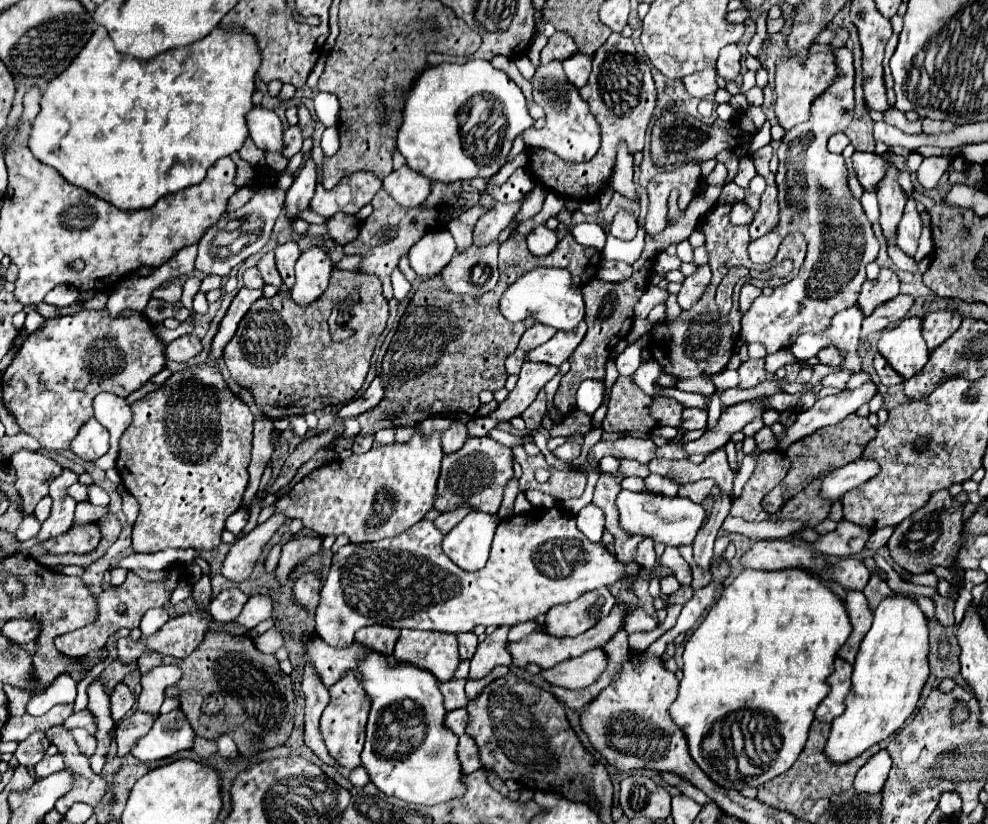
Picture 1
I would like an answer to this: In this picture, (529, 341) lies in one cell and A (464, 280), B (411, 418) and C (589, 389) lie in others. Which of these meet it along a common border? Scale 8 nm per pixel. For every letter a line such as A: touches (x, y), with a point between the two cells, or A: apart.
A: apart
B: touches (524, 332)
C: apart

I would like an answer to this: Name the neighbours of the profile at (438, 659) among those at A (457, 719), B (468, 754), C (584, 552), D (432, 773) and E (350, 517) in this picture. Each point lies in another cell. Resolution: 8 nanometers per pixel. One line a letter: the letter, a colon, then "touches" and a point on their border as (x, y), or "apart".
A: apart
B: apart
C: touches (428, 630)
D: touches (417, 666)
E: apart

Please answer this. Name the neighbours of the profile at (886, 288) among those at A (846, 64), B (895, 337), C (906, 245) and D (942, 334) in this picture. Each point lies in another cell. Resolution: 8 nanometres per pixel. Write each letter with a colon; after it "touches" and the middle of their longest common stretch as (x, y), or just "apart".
A: touches (859, 291)
B: apart
C: apart
D: apart

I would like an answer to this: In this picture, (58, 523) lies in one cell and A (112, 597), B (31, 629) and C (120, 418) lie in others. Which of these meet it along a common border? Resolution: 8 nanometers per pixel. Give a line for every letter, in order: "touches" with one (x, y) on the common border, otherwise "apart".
A: apart
B: apart
C: apart

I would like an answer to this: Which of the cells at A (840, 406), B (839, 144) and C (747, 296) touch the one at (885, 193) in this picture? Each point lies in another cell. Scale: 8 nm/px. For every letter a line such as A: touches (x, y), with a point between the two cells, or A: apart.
A: apart
B: apart
C: apart

